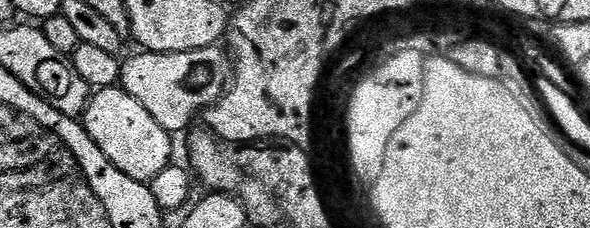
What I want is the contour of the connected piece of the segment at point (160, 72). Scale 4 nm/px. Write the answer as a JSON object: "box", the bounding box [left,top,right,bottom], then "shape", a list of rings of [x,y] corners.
{"box":[121,45,232,136],"shape":[[[221,45],[196,48],[188,52],[137,53],[122,62],[121,89],[126,90],[128,96],[132,96],[132,100],[137,100],[147,110],[148,116],[152,116],[152,120],[156,120],[156,124],[160,124],[160,128],[167,130],[171,136],[178,136],[181,130],[189,131],[195,125],[194,117],[198,113],[199,117],[209,110],[219,98],[225,95],[232,82],[232,58]]]}

